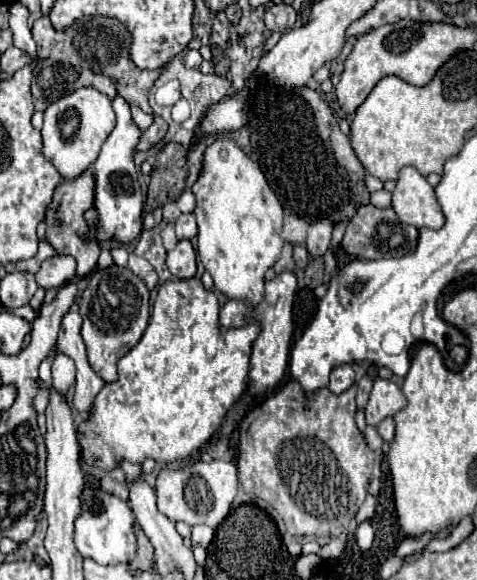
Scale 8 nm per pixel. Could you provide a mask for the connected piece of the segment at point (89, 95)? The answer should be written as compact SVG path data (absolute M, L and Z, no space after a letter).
M92 87L76 89L74 93L60 97L58 101L46 107L42 127L42 141L44 141L42 153L46 159L54 163L54 167L60 171L64 179L74 179L98 159L100 147L112 133L114 125L116 117L112 111L112 103L104 93Z

